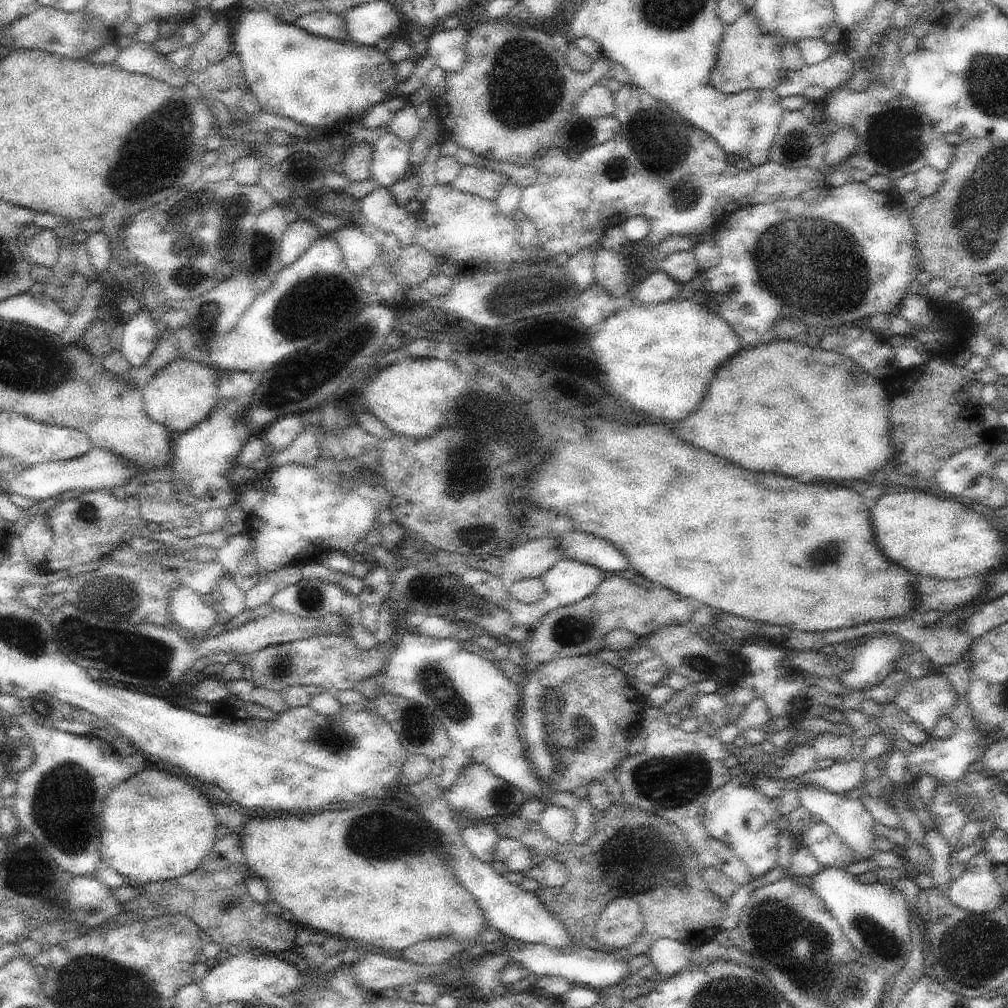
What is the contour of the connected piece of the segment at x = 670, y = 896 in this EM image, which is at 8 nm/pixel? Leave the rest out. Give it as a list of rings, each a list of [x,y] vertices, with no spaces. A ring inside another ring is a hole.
[[[612,804],[605,811],[593,808],[593,812],[595,833],[583,845],[574,841],[563,844],[551,839],[537,822],[519,813],[510,815],[495,826],[501,838],[519,840],[534,852],[540,862],[550,857],[558,859],[568,869],[565,885],[560,889],[544,887],[539,892],[539,898],[572,932],[572,945],[614,953],[629,961],[638,954],[648,954],[658,939],[674,939],[689,944],[695,950],[722,931],[727,904],[706,886],[704,868],[683,830],[637,806]],[[616,897],[635,900],[645,922],[639,939],[623,949],[610,948],[593,937],[599,916]]]

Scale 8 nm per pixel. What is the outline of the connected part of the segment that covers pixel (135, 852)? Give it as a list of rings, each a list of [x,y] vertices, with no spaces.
[[[150,764],[154,768],[146,768],[110,791],[101,816],[101,864],[141,886],[194,872],[218,840],[218,824],[206,796],[187,784],[184,775]]]

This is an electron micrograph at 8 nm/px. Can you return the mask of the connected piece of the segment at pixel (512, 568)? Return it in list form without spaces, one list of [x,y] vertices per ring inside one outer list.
[[[551,535],[542,536],[511,549],[498,573],[508,589],[519,580],[543,577],[560,558],[558,541]]]

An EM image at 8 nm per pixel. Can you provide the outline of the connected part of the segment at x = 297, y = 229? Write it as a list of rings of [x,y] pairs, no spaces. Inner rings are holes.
[[[299,217],[288,225],[283,234],[280,247],[280,262],[284,267],[290,266],[311,247],[322,231],[316,227],[313,220]]]

